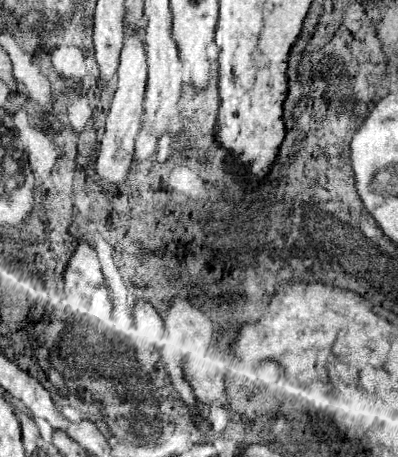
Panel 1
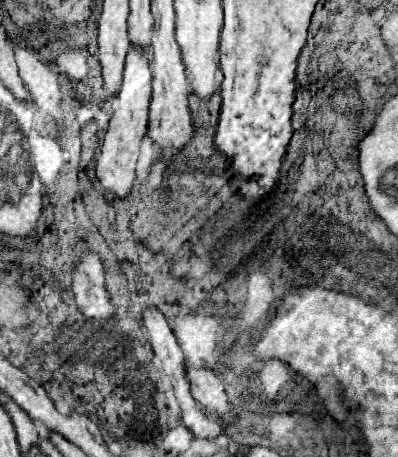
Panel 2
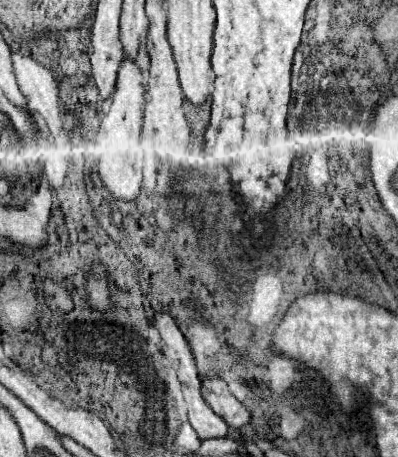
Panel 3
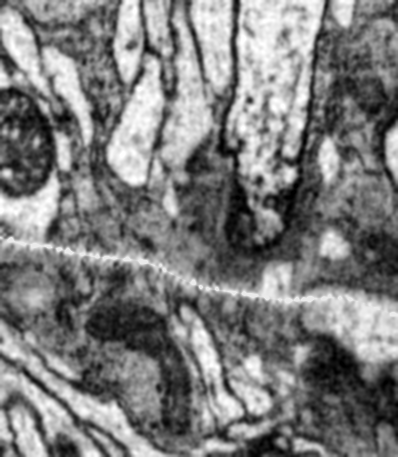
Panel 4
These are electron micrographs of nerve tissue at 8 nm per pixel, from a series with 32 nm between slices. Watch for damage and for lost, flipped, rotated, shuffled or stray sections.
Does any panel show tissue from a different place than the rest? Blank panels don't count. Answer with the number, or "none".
none

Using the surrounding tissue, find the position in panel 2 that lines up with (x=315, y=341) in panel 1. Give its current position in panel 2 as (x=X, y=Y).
(x=320, y=343)

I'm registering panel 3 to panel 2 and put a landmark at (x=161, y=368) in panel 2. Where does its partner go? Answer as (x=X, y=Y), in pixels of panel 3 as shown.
(x=168, y=368)

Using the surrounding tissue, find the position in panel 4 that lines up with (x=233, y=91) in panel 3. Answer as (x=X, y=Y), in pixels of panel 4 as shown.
(x=255, y=74)

